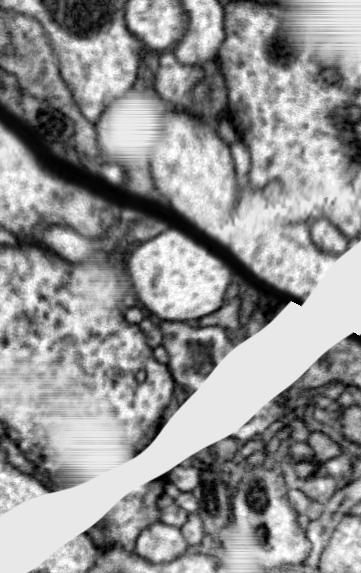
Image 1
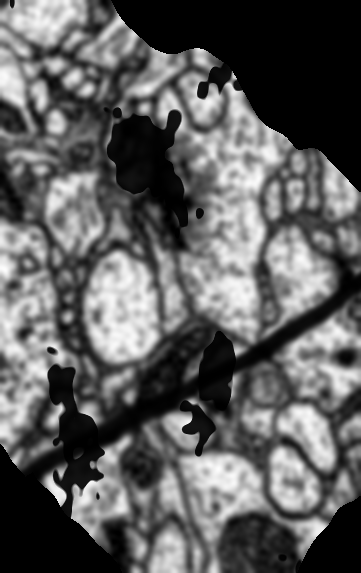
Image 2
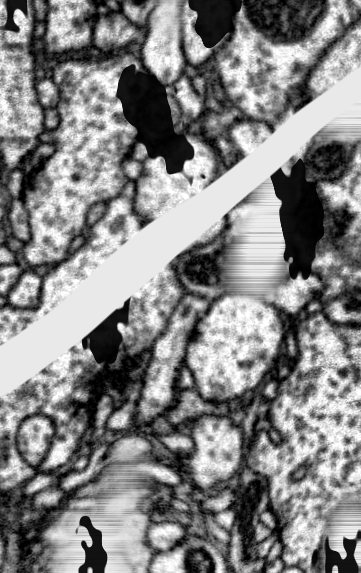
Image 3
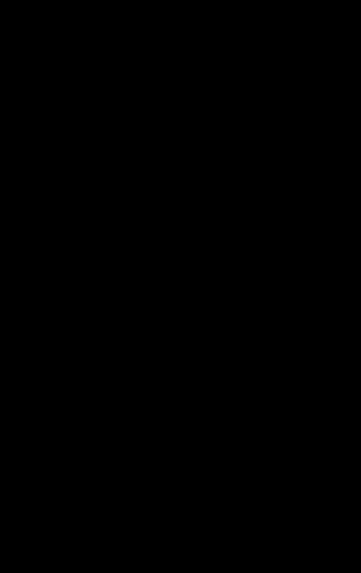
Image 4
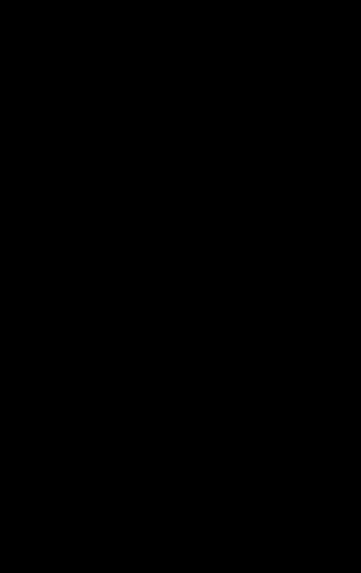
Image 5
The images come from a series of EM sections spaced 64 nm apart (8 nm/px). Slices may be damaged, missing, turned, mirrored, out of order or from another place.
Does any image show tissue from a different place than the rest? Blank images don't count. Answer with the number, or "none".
none

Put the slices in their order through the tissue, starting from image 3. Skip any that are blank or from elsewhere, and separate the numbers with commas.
3, 2, 1

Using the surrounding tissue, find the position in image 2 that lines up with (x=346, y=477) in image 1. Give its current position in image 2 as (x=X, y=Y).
(x=88, y=70)

